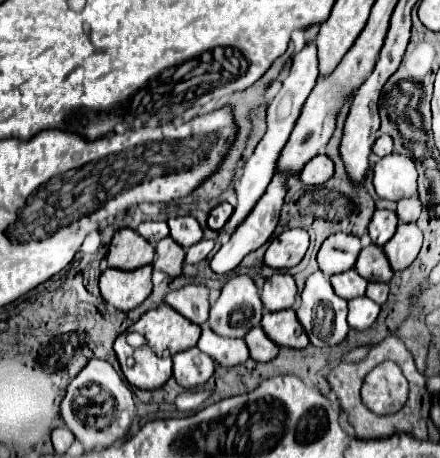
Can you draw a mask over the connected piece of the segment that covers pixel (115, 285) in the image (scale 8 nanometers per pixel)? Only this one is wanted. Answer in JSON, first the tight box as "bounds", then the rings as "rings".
{"bounds":[100,266,152,312],"rings":[[[142,266],[136,270],[116,270],[106,268],[100,274],[100,294],[114,308],[128,312],[142,304],[152,292],[152,266]]]}

